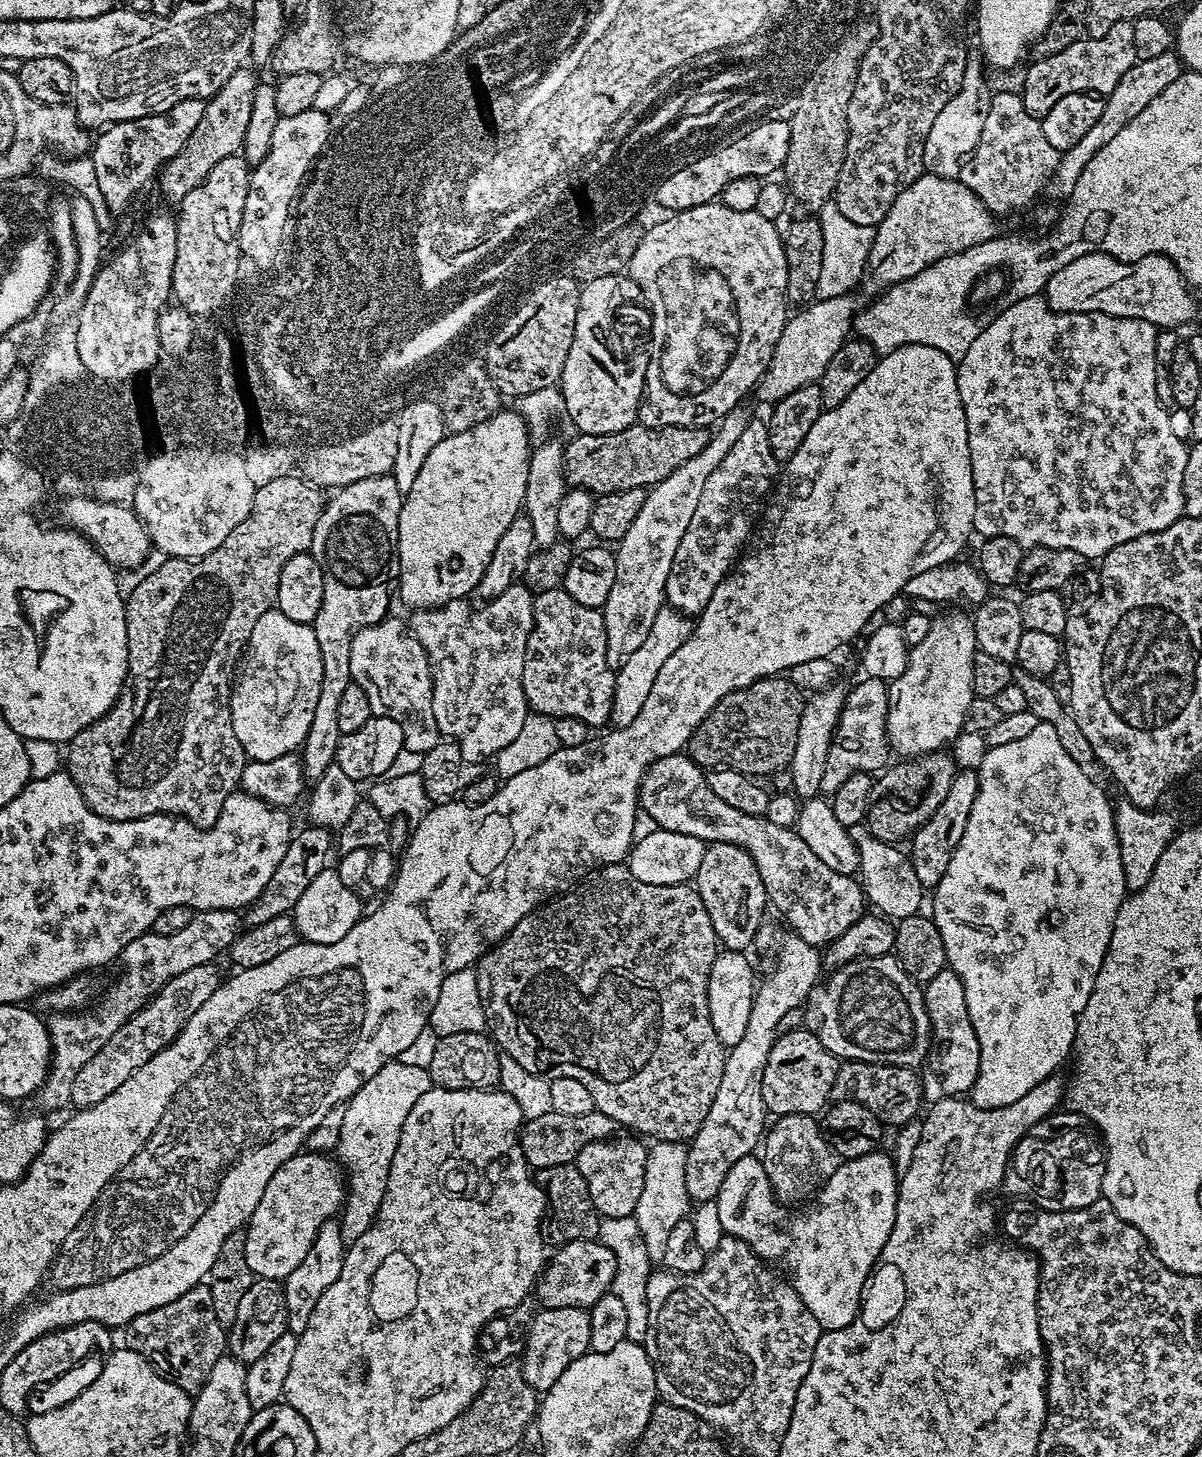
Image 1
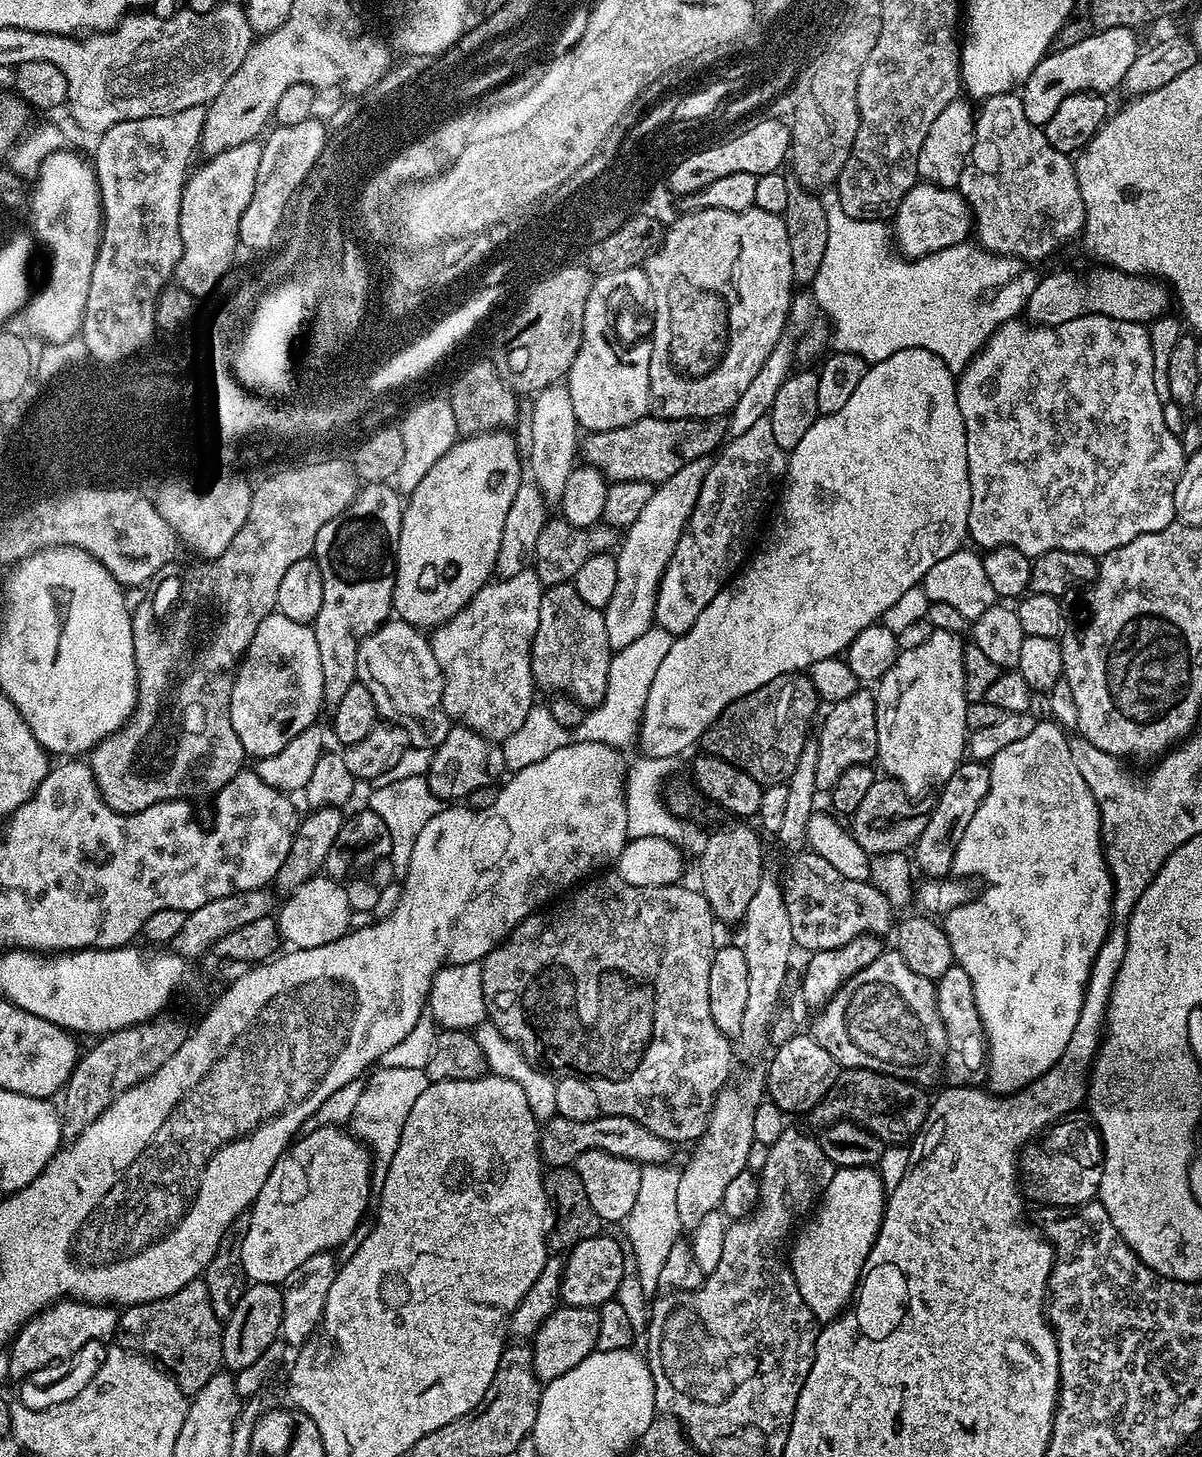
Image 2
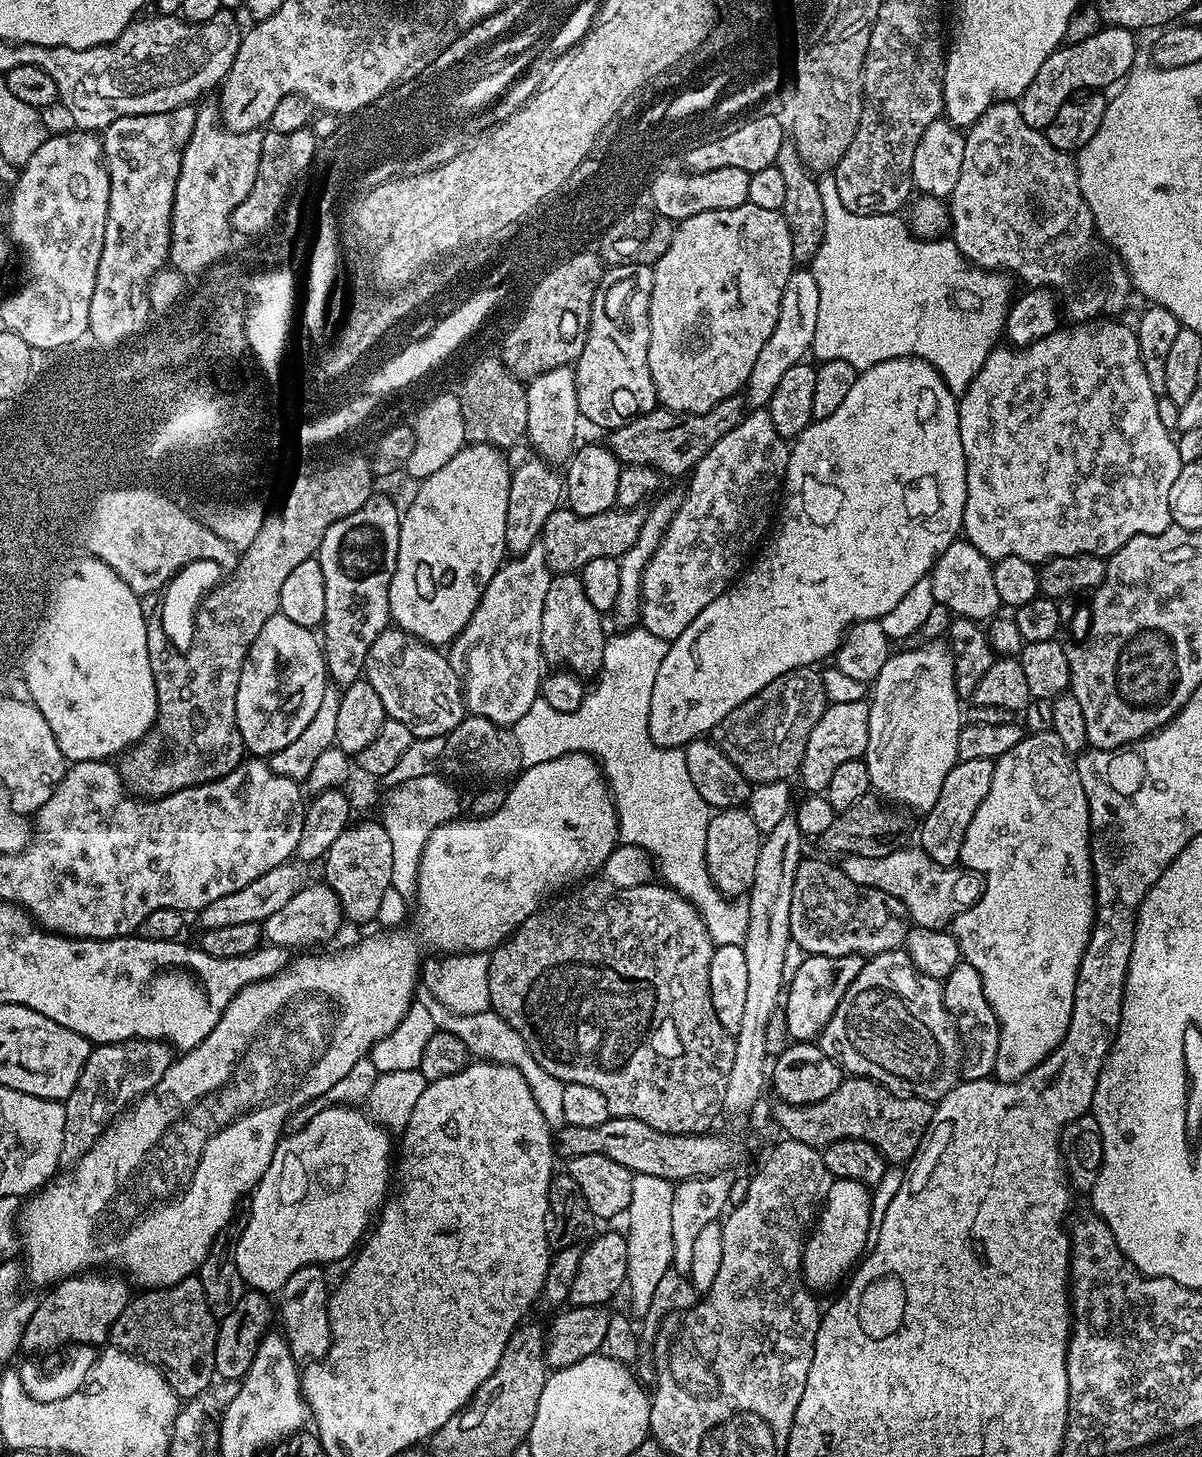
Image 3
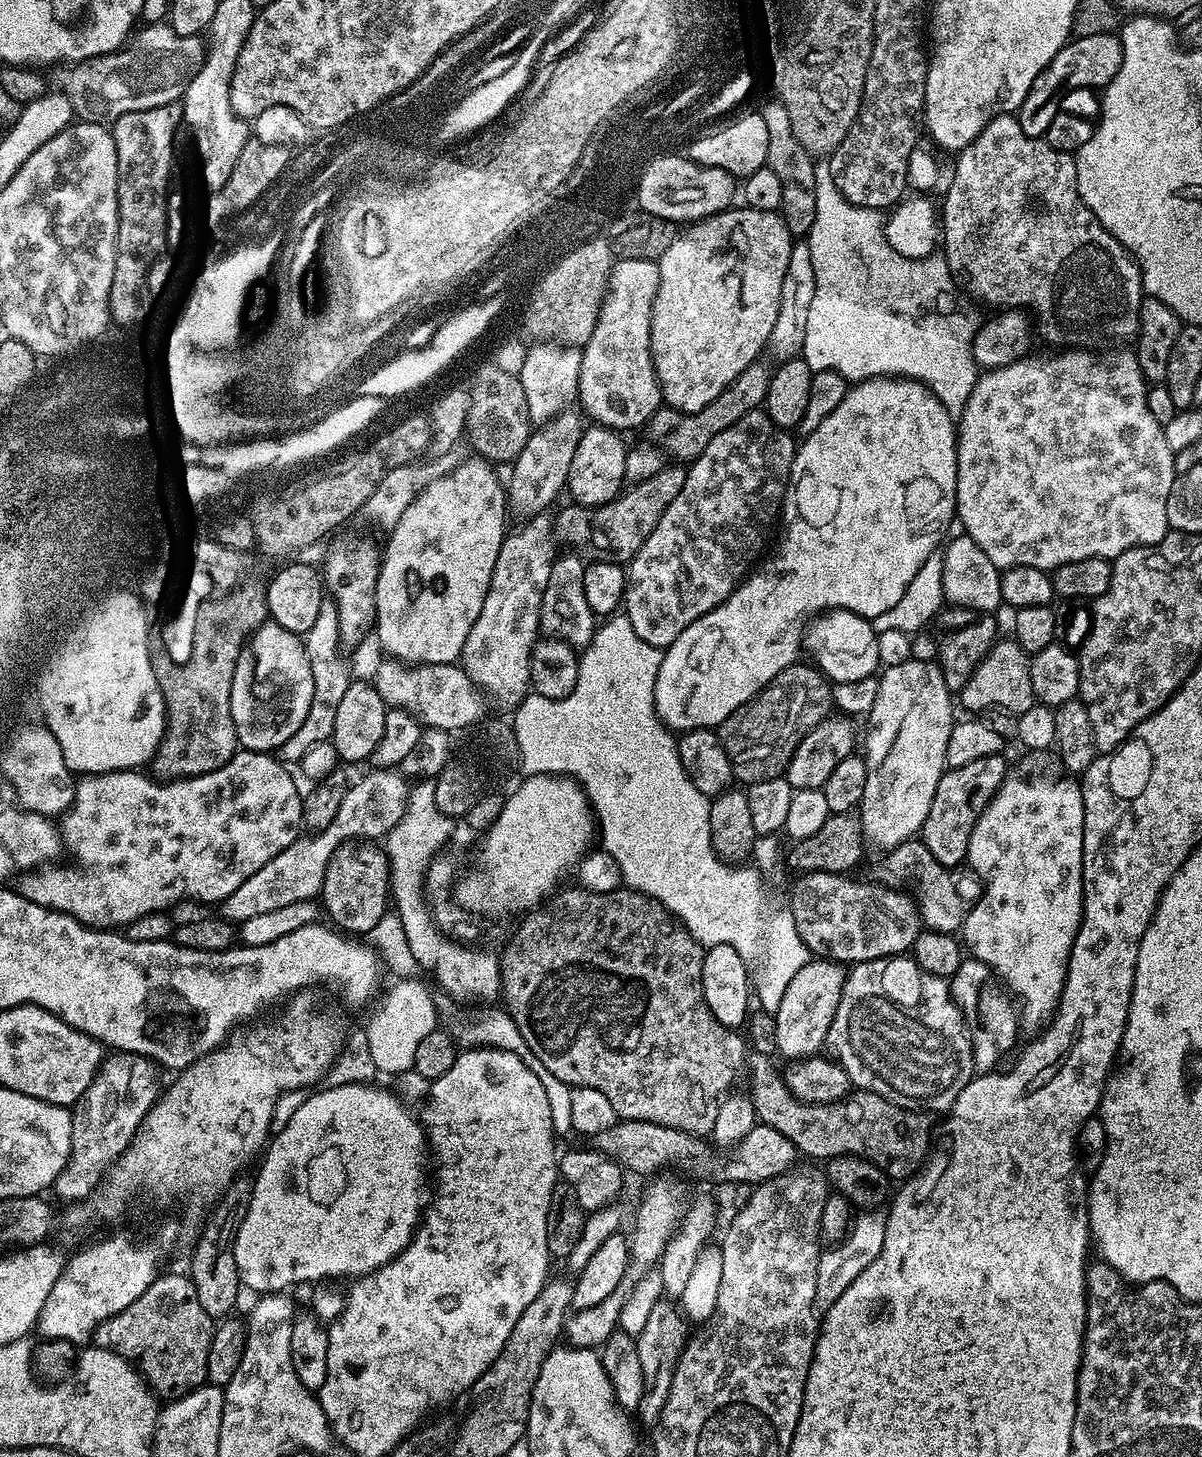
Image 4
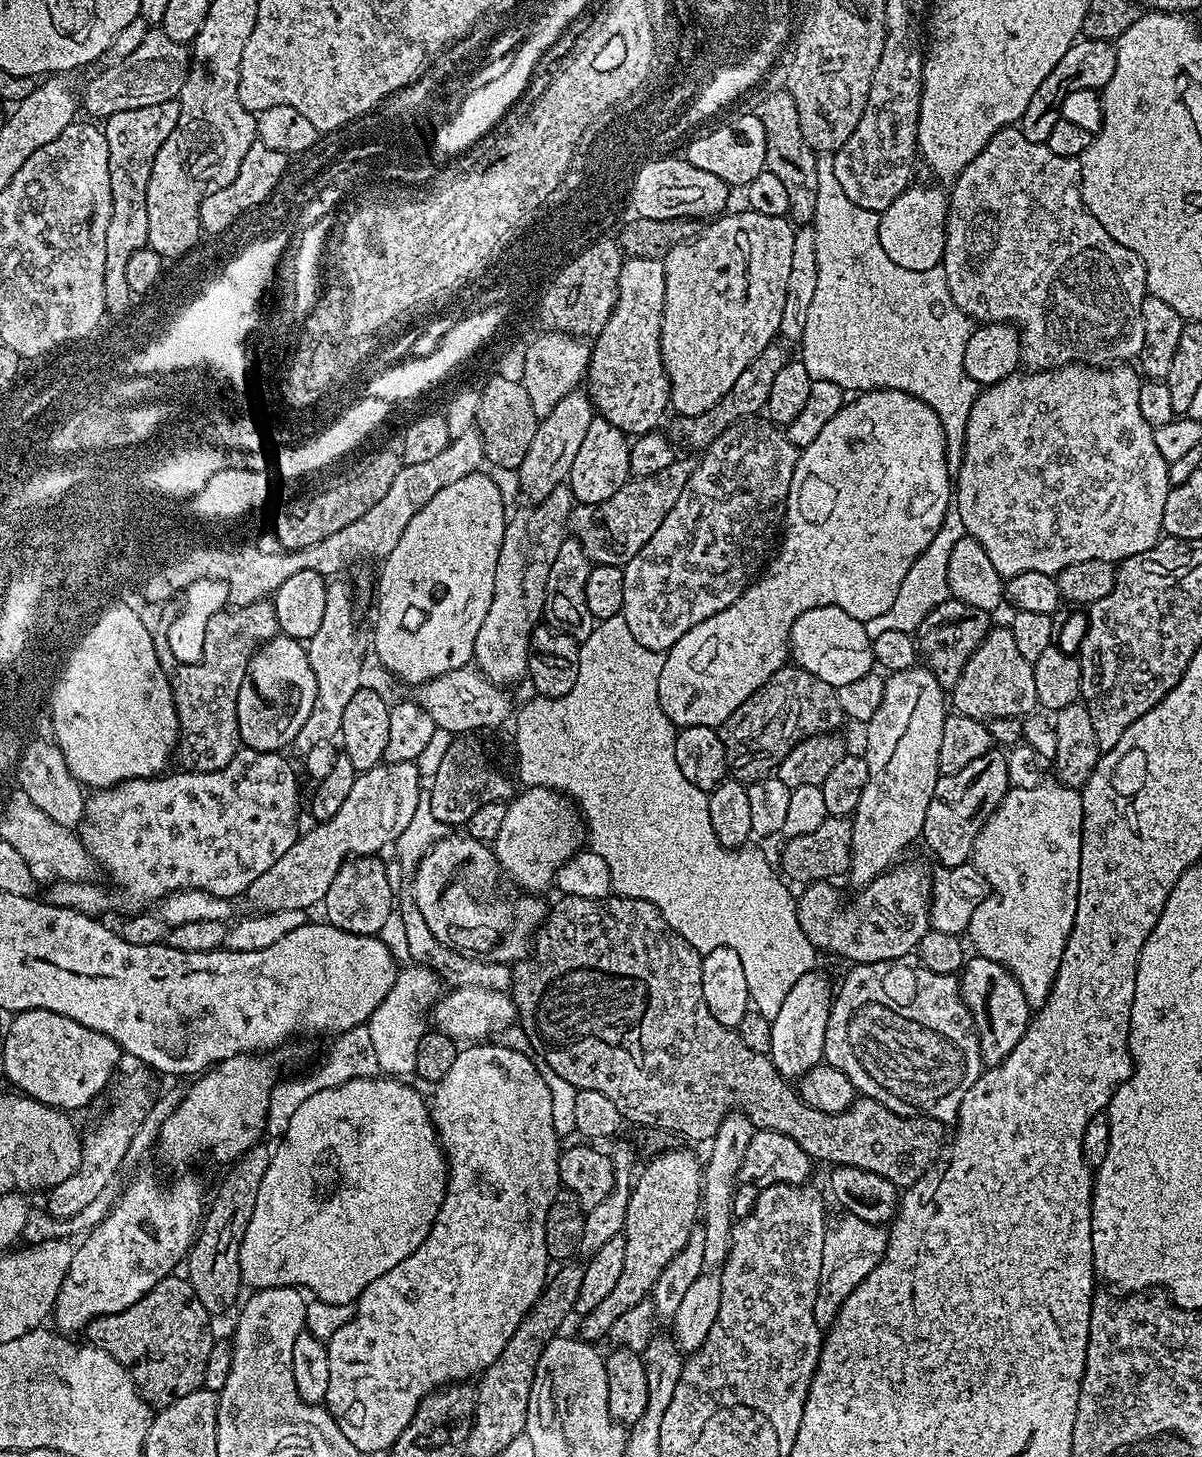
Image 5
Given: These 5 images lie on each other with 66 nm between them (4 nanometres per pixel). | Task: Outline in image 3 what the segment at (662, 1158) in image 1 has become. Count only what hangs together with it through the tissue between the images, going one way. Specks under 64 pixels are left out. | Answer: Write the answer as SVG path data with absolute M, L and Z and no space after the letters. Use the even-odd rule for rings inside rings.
M634 1174L631 1182L630 1206L626 1213L627 1278L626 1293L630 1298L631 1315L642 1318L648 1312L655 1289L673 1260L673 1206L674 1186L671 1181L653 1175Z

